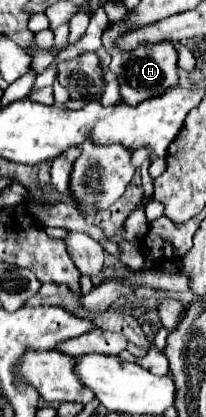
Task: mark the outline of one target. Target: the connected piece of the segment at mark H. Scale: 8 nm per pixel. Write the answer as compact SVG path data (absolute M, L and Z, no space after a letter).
M116 21L102 33L102 45L112 57L108 69L116 75L122 99L128 105L138 105L140 101L160 95L162 91L178 83L178 71L176 71L178 55L176 55L174 45L170 45L170 41L164 41L162 45L150 45L150 49L134 49L134 53L118 53L118 49L114 49L116 37L122 33L130 33L130 31L134 29L122 29L122 21Z

